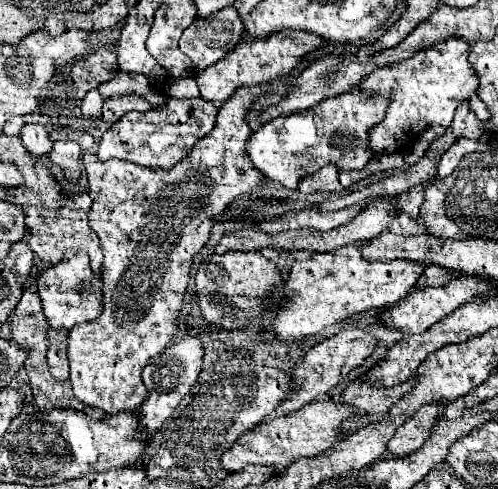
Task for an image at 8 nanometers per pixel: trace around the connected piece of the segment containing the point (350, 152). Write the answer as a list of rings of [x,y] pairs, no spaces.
[[[361,90],[327,98],[309,110],[279,116],[263,124],[247,140],[247,154],[259,172],[291,190],[297,190],[301,178],[315,174],[325,164],[335,164],[339,172],[361,170],[373,158],[367,134],[383,122],[391,102],[391,98],[369,96]]]

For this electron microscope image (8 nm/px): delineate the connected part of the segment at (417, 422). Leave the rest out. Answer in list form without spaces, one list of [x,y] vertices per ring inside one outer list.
[[[441,402],[423,406],[415,416],[411,416],[411,420],[407,420],[407,424],[395,430],[393,438],[387,444],[389,452],[399,456],[417,452],[423,446],[423,442],[429,438],[431,430],[437,426],[437,418],[443,414],[443,408],[445,404]]]

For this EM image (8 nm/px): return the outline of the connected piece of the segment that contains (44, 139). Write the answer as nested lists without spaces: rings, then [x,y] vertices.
[[[25,124],[21,128],[21,134],[19,134],[25,150],[33,156],[41,156],[41,154],[47,154],[49,148],[53,148],[53,142],[49,138],[49,132],[45,126],[41,124]]]

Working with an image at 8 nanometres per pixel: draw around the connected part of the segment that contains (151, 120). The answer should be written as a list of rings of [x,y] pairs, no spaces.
[[[169,98],[167,104],[159,110],[149,112],[127,112],[123,120],[115,122],[99,142],[97,158],[99,160],[127,160],[145,168],[153,170],[169,170],[177,162],[189,156],[195,142],[203,136],[207,136],[215,126],[217,108],[211,102],[205,102],[201,98],[189,98],[189,100],[175,100]]]

